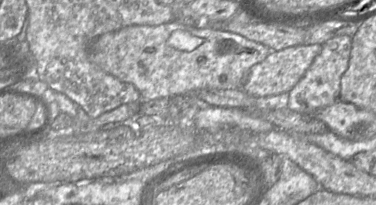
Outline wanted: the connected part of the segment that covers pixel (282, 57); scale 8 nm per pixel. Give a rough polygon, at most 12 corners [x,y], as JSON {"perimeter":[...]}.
{"perimeter":[[321,49],[272,51],[242,89],[254,97],[288,93]]}

